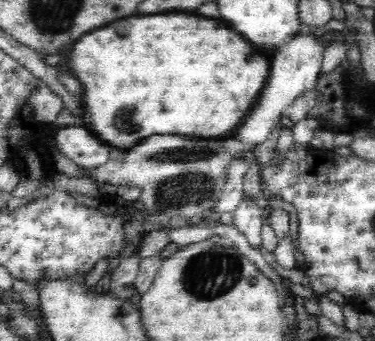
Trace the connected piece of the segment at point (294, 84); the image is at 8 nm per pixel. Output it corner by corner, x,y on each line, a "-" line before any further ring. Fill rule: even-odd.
306,30
299,38
295,38
288,45
283,46
269,59
269,74
255,104
249,108
249,112
243,116
243,120
237,124
237,128
231,132
233,140
245,144
245,146
257,146
269,140
271,132
275,132
281,126
283,112
297,102
303,94
317,90
319,87
319,72
321,70
323,51
311,40
311,34
316,30

